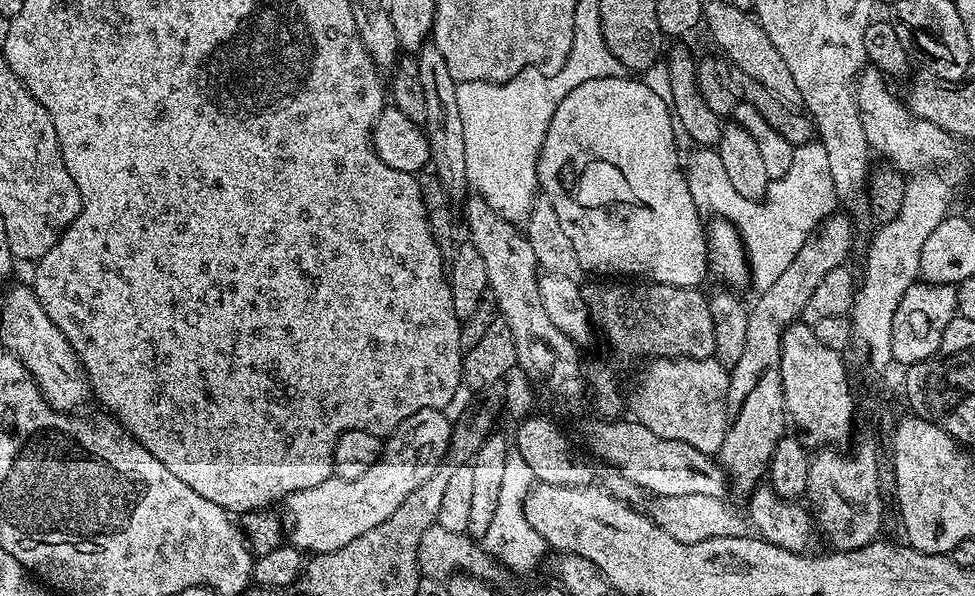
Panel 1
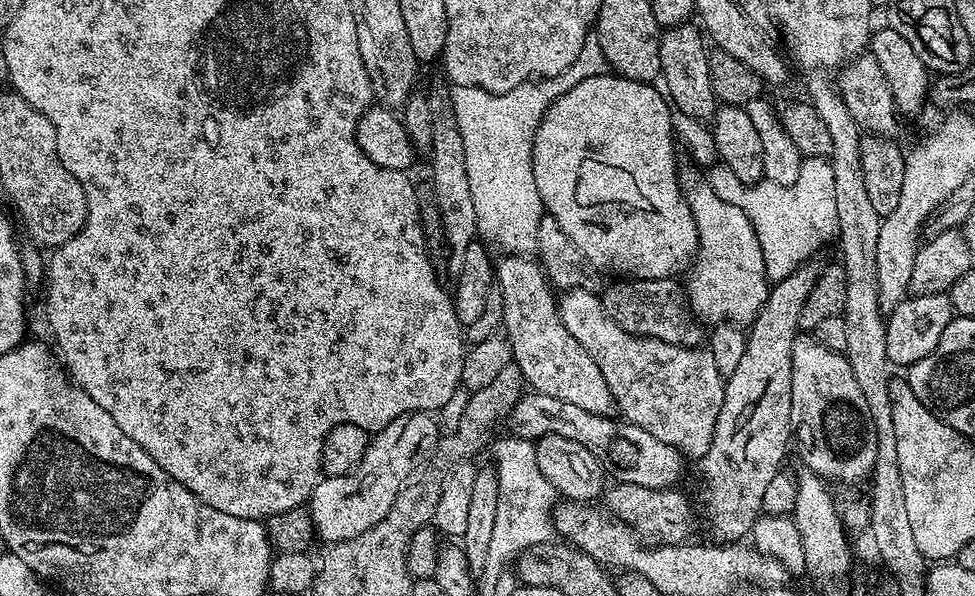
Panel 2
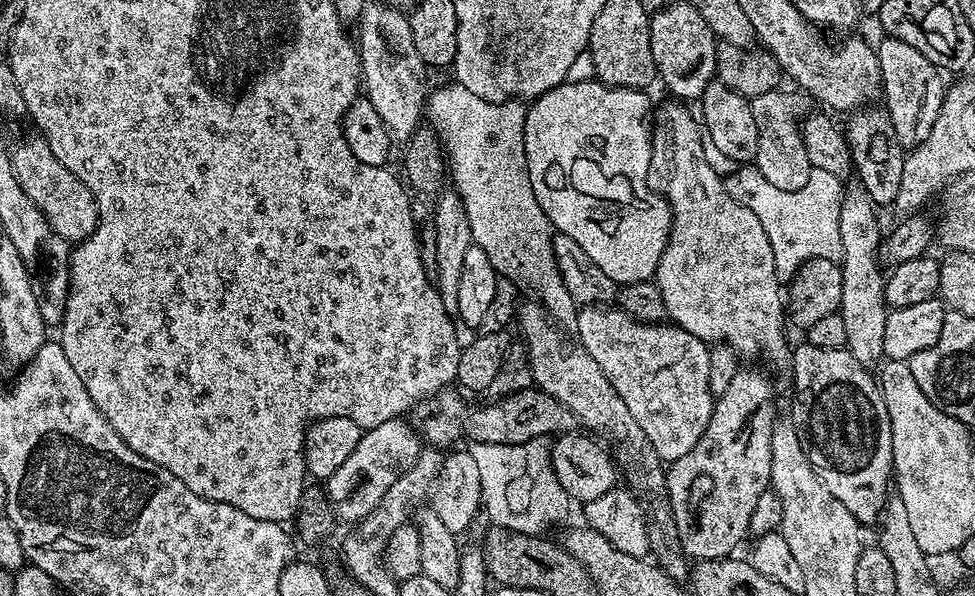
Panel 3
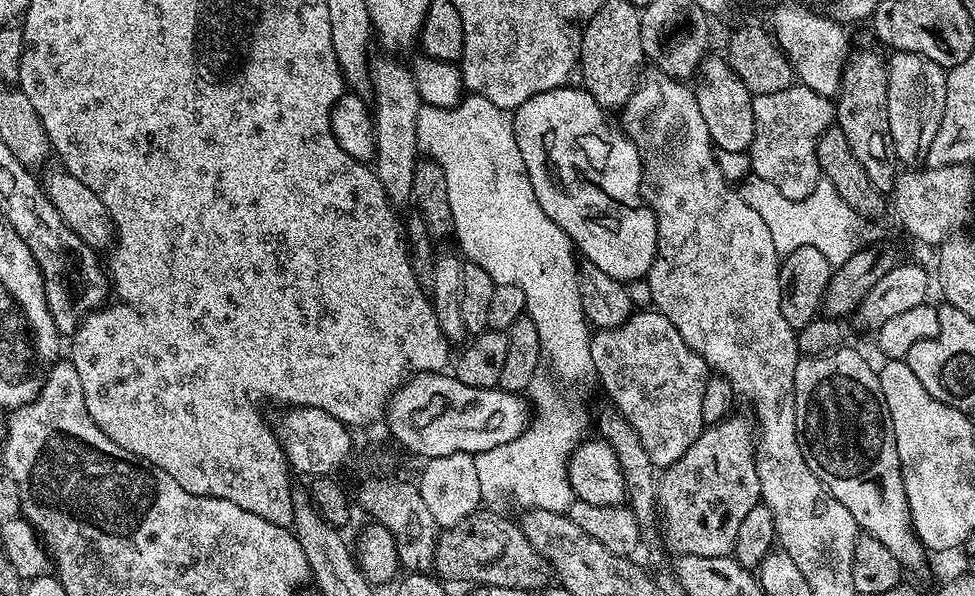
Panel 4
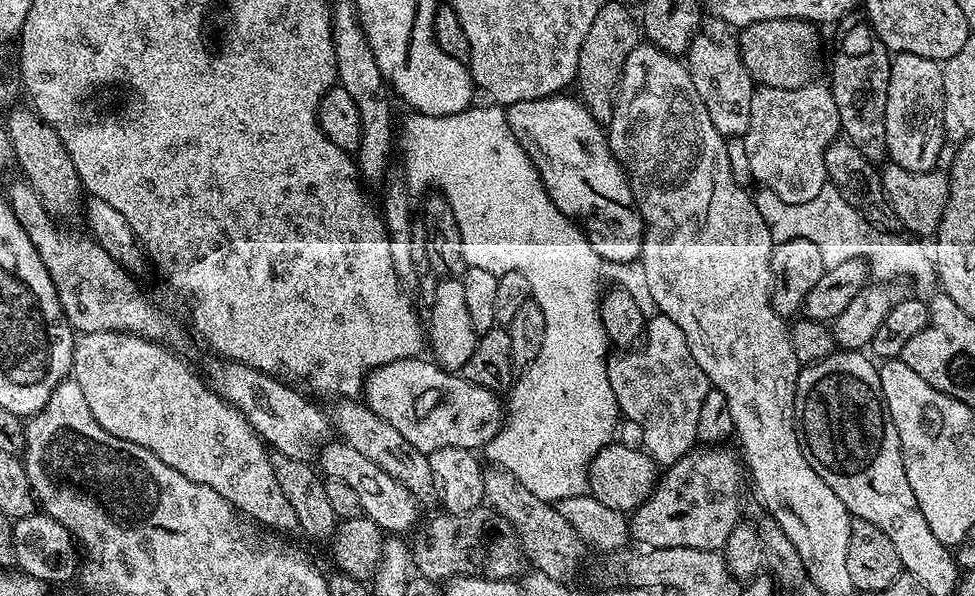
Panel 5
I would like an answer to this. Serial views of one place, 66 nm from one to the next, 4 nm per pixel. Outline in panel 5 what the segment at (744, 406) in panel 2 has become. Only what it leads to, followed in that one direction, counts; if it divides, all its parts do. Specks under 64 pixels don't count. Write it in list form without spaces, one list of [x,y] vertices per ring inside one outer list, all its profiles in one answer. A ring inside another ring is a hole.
[[[700,446],[687,452],[678,463],[663,469],[651,496],[631,513],[631,539],[649,549],[723,549],[731,531],[742,520],[740,499],[744,496],[744,480],[746,484],[745,469],[728,446]]]

